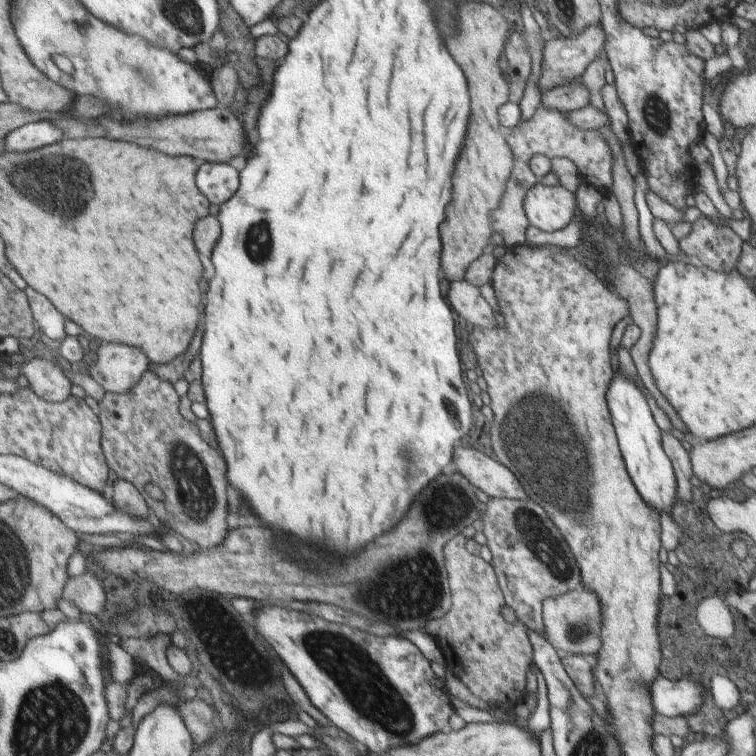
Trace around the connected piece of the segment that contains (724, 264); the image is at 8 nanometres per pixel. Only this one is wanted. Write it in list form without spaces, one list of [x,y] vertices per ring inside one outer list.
[[[701,214],[691,230],[679,240],[679,250],[702,266],[717,272],[732,272],[741,257],[742,241],[729,226],[716,226]]]

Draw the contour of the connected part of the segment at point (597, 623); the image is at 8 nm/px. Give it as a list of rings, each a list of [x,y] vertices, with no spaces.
[[[585,588],[563,592],[542,604],[542,622],[546,631],[544,638],[550,642],[560,658],[567,654],[597,654],[601,648],[601,606],[597,596]]]

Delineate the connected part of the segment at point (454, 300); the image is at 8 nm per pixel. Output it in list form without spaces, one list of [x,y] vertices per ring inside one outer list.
[[[451,282],[447,300],[451,300],[451,308],[455,308],[455,312],[459,312],[465,322],[487,330],[497,327],[493,310],[478,292],[478,288],[469,282]]]

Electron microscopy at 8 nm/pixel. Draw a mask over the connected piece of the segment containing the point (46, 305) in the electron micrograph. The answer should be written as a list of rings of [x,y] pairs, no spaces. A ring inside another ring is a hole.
[[[28,286],[25,290],[35,321],[43,333],[51,340],[63,341],[67,337],[65,324],[67,318],[55,308],[55,304],[48,300],[41,292]]]

